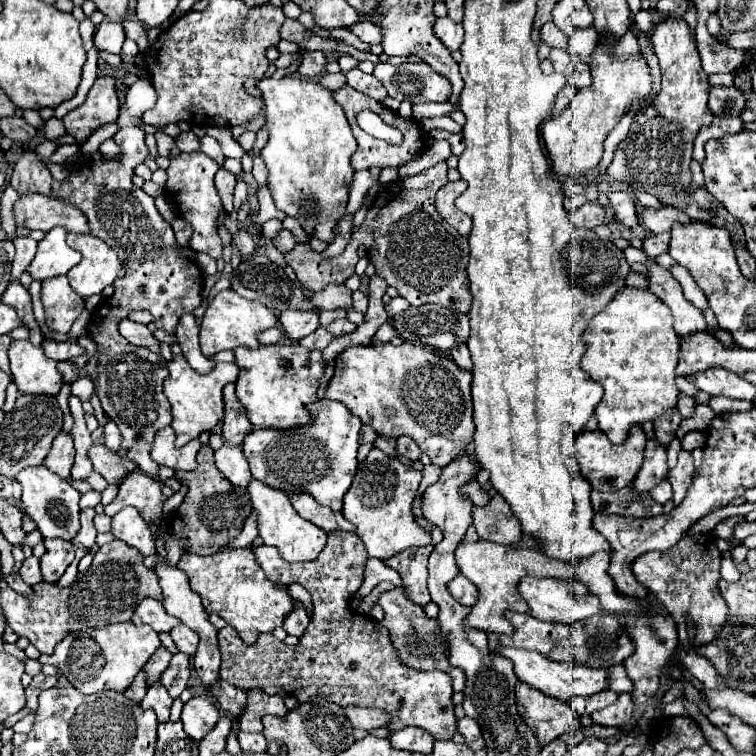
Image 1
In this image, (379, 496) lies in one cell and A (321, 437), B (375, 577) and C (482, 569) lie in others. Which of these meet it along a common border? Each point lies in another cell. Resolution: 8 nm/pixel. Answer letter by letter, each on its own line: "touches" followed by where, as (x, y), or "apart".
A: touches (344, 495)
B: touches (376, 557)
C: apart

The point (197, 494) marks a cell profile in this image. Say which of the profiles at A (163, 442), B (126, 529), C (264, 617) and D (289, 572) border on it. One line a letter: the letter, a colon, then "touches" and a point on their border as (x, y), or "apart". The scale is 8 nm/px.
A: touches (196, 463)
B: apart
C: touches (204, 555)
D: apart

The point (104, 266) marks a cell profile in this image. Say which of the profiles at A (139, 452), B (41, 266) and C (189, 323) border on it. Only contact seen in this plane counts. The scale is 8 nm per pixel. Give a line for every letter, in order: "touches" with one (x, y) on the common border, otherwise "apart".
A: touches (116, 253)
B: touches (74, 249)
C: apart

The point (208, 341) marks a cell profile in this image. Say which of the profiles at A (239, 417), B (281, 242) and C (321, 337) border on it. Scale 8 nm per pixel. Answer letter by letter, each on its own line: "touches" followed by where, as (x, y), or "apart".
A: apart
B: apart
C: apart

